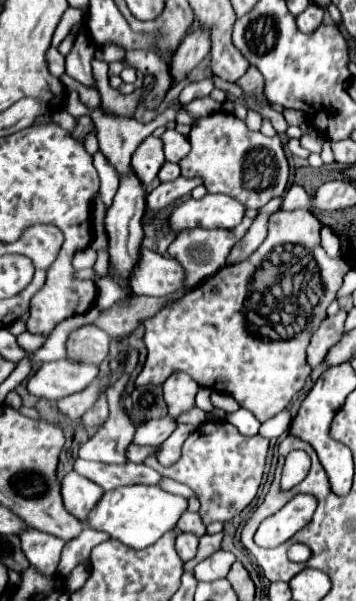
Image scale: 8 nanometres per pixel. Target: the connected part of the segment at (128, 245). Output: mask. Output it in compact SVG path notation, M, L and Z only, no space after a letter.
M130 174L130 176L122 178L120 188L114 196L114 202L106 214L106 230L110 236L110 264L124 282L130 282L132 264L138 262L138 254L140 254L140 246L142 246L142 238L144 238L142 224L140 224L142 214L144 214L144 198L146 198L146 188L134 174Z

